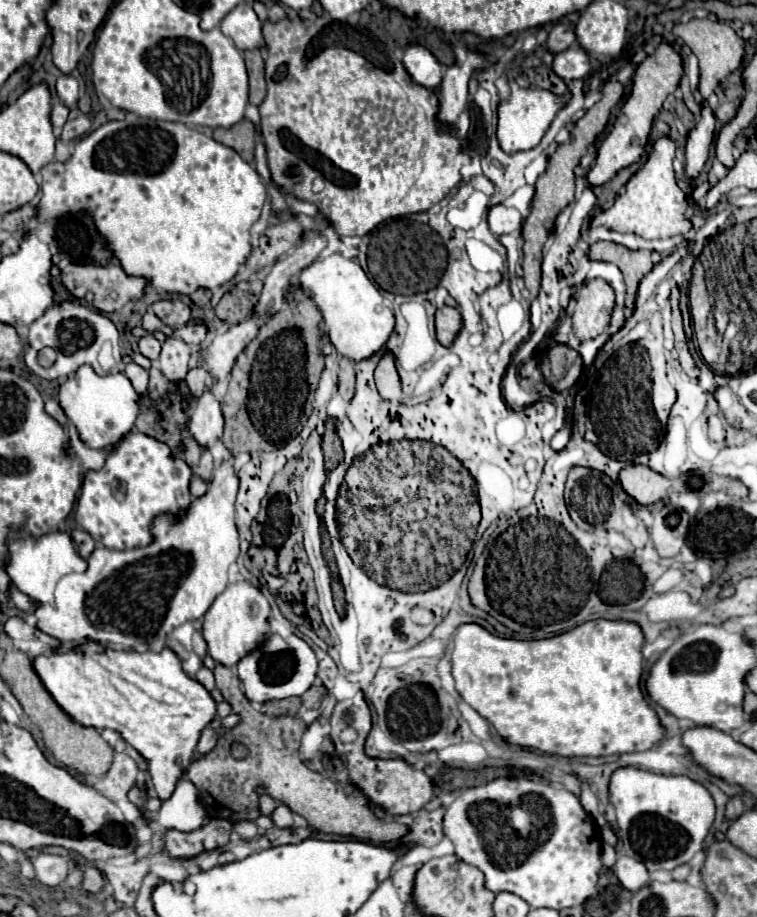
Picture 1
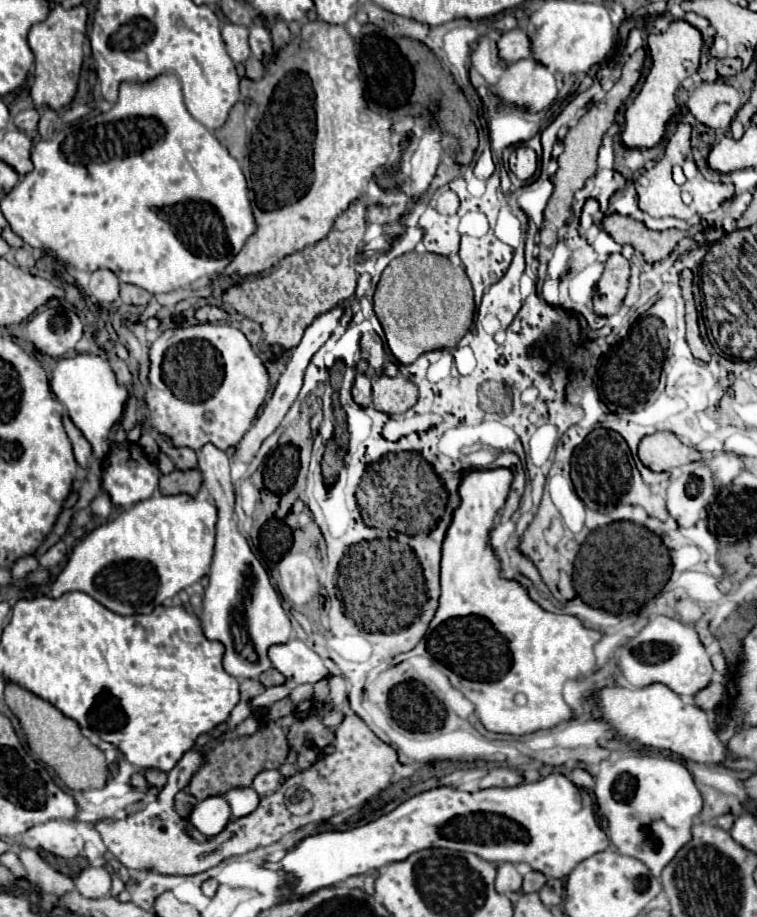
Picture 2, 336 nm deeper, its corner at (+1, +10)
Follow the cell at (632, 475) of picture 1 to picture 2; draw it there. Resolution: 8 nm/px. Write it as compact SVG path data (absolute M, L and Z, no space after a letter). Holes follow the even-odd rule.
M661 431L641 439L637 451L641 463L651 471L671 471L677 465L697 459L697 451L685 447L675 435Z

